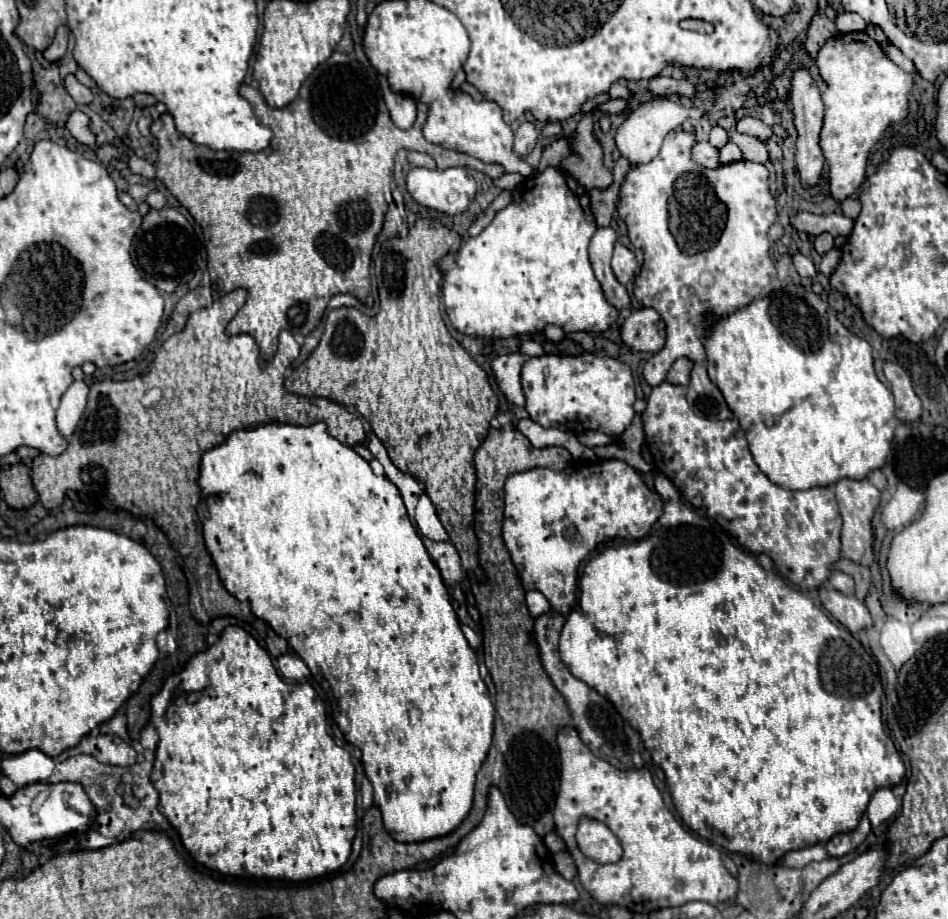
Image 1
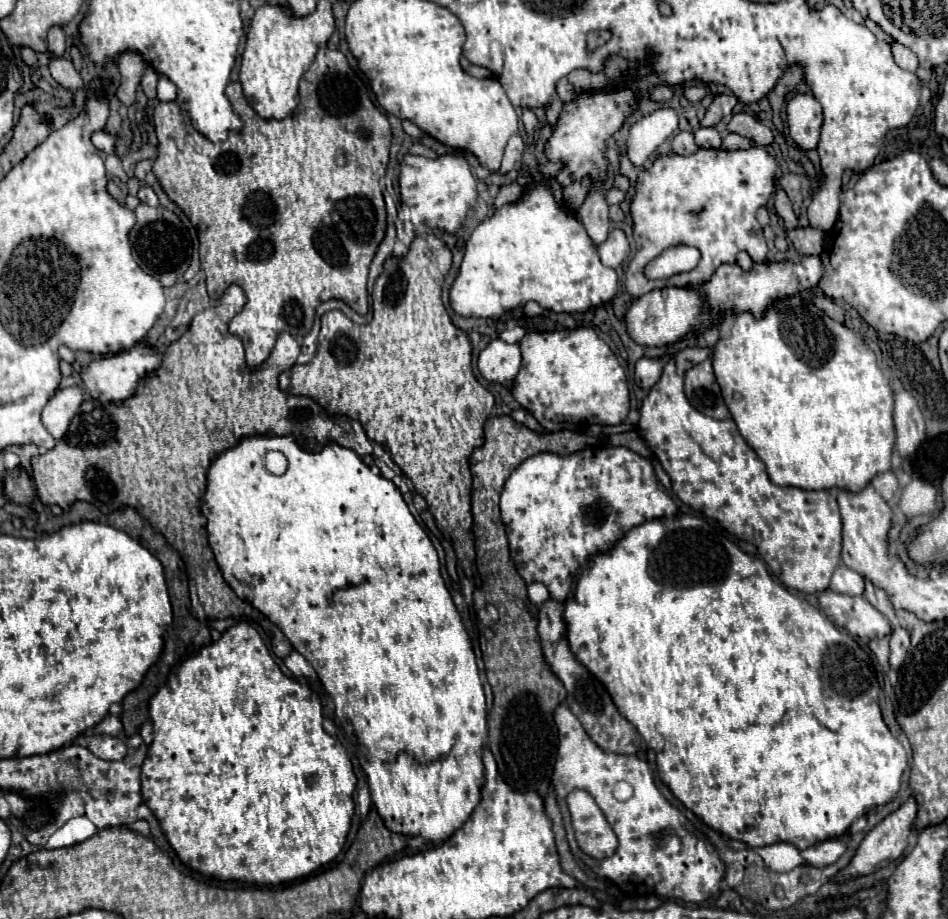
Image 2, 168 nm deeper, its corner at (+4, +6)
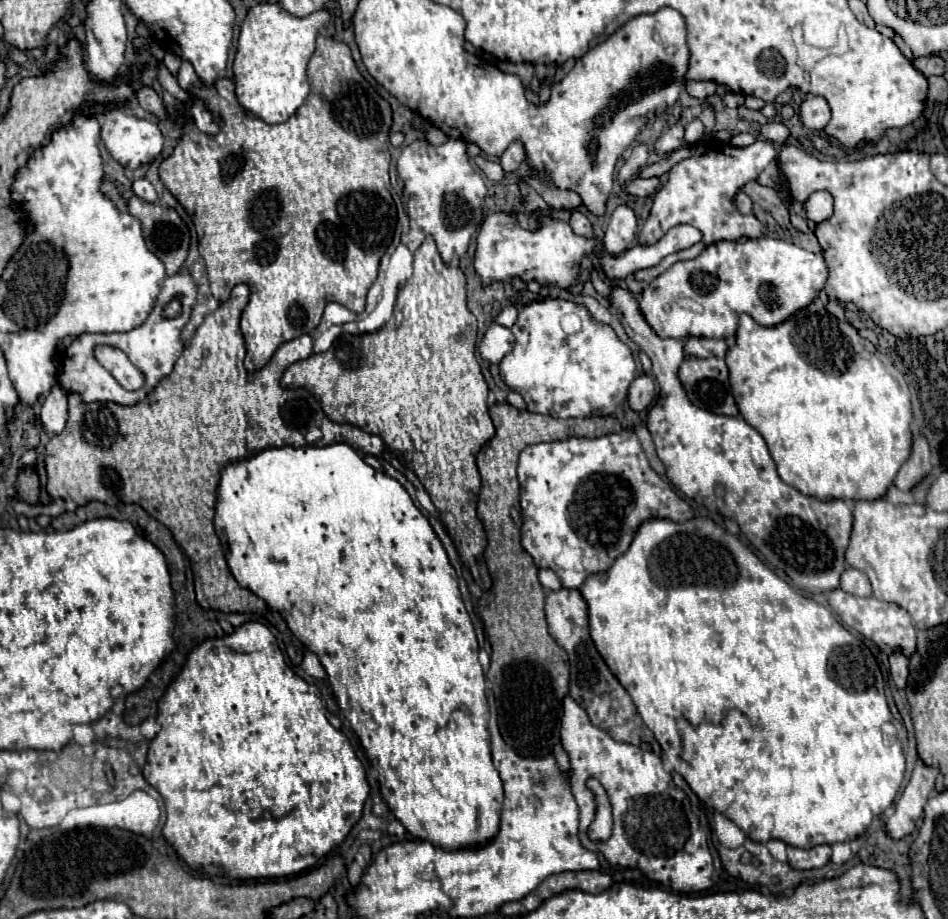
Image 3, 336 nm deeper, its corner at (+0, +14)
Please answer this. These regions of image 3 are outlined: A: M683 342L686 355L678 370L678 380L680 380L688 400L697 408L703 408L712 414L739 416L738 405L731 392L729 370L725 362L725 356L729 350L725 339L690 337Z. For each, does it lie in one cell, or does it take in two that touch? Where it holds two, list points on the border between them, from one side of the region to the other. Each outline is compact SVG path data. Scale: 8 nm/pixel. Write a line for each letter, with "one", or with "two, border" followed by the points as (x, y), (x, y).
A: two, border (686, 354), (698, 357), (716, 355), (724, 359)

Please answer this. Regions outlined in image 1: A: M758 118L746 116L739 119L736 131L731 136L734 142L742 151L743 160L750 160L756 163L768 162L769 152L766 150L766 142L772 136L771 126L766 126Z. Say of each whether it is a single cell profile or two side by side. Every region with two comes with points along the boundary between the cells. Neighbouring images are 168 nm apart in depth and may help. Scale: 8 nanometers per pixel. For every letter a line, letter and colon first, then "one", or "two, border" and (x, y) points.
A: two, border (736, 131), (755, 136), (765, 143)

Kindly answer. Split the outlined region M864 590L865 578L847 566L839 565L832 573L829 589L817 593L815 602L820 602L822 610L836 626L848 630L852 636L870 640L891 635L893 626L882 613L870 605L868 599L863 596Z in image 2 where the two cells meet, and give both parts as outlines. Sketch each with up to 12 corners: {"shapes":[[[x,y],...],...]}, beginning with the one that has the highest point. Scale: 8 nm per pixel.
{"shapes":[[[847,566],[832,573],[829,590],[862,596],[865,578]],[[817,593],[836,626],[870,640],[893,626],[863,595]]]}

